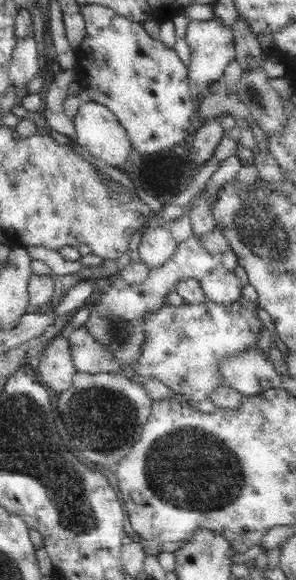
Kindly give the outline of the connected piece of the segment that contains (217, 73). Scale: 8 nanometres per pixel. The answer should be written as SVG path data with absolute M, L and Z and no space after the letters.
M216 19L209 21L188 21L185 34L186 42L190 48L190 65L188 65L188 82L190 83L190 95L195 103L207 94L207 89L223 78L225 68L235 60L235 41L231 27Z

